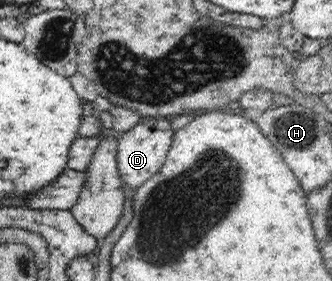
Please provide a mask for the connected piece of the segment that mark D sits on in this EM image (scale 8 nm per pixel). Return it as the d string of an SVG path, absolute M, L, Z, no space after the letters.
M167 117L143 119L140 124L121 134L115 158L123 186L130 188L130 190L136 190L160 170L166 160L167 152L170 150L173 132L170 127L170 118Z

